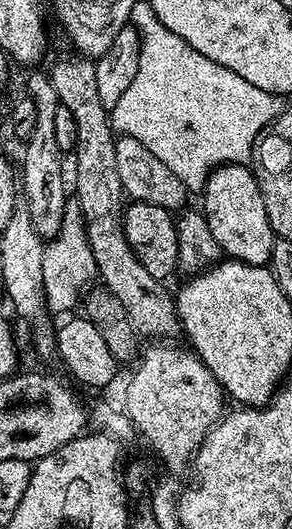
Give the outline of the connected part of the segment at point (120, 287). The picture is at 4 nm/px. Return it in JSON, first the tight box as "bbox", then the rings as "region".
{"bbox":[50,54,182,340],"region":[[[71,54],[62,56],[53,65],[50,78],[54,85],[54,93],[58,93],[60,106],[70,109],[70,117],[74,117],[74,199],[80,204],[80,212],[84,215],[84,236],[88,238],[88,244],[94,253],[99,282],[104,282],[101,284],[126,309],[134,329],[141,336],[156,335],[152,337],[175,340],[175,335],[179,336],[182,328],[173,292],[168,292],[161,280],[150,277],[150,273],[142,269],[142,261],[138,261],[134,249],[130,249],[126,241],[126,196],[122,181],[118,177],[118,161],[114,158],[117,136],[114,134],[110,111],[104,107],[98,95],[95,62],[86,55]]]}

